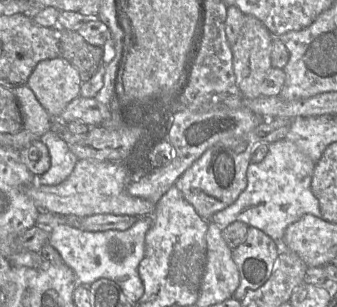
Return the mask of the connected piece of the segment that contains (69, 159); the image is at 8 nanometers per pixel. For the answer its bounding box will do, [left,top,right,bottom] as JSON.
[37,130,77,186]

